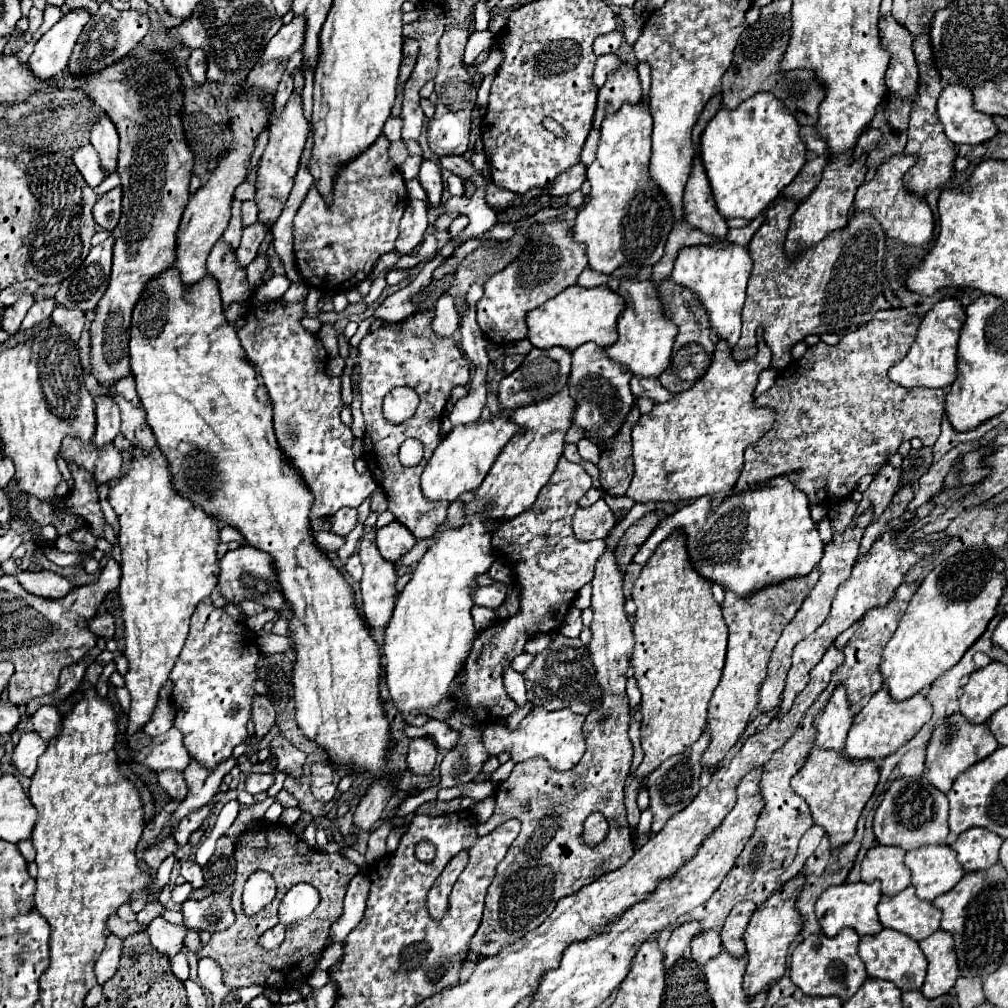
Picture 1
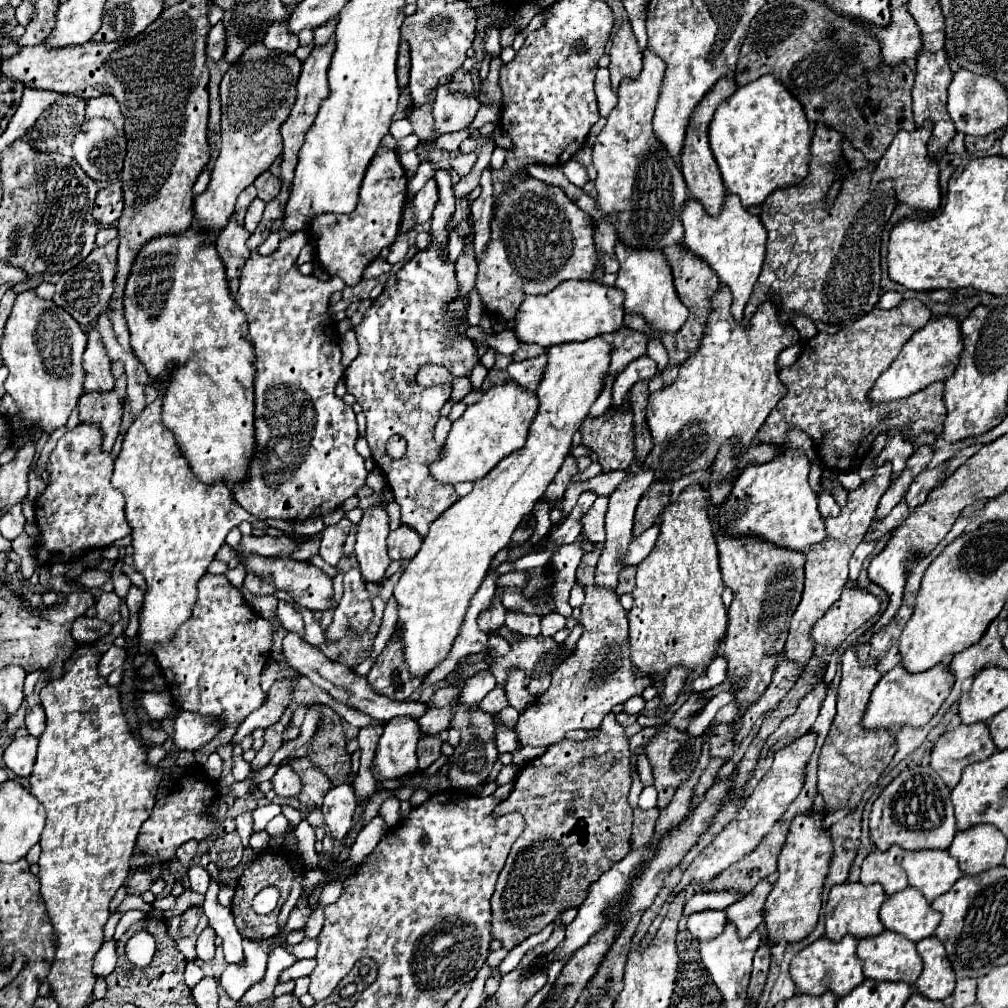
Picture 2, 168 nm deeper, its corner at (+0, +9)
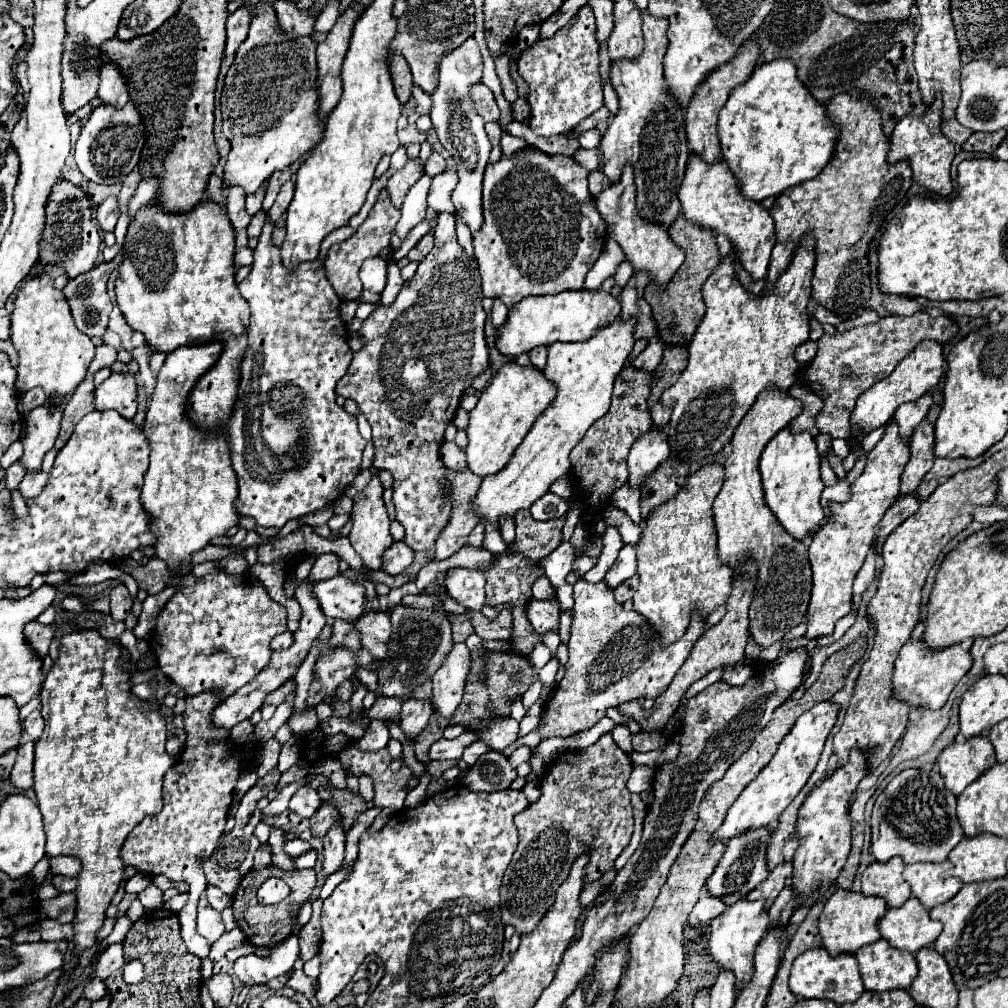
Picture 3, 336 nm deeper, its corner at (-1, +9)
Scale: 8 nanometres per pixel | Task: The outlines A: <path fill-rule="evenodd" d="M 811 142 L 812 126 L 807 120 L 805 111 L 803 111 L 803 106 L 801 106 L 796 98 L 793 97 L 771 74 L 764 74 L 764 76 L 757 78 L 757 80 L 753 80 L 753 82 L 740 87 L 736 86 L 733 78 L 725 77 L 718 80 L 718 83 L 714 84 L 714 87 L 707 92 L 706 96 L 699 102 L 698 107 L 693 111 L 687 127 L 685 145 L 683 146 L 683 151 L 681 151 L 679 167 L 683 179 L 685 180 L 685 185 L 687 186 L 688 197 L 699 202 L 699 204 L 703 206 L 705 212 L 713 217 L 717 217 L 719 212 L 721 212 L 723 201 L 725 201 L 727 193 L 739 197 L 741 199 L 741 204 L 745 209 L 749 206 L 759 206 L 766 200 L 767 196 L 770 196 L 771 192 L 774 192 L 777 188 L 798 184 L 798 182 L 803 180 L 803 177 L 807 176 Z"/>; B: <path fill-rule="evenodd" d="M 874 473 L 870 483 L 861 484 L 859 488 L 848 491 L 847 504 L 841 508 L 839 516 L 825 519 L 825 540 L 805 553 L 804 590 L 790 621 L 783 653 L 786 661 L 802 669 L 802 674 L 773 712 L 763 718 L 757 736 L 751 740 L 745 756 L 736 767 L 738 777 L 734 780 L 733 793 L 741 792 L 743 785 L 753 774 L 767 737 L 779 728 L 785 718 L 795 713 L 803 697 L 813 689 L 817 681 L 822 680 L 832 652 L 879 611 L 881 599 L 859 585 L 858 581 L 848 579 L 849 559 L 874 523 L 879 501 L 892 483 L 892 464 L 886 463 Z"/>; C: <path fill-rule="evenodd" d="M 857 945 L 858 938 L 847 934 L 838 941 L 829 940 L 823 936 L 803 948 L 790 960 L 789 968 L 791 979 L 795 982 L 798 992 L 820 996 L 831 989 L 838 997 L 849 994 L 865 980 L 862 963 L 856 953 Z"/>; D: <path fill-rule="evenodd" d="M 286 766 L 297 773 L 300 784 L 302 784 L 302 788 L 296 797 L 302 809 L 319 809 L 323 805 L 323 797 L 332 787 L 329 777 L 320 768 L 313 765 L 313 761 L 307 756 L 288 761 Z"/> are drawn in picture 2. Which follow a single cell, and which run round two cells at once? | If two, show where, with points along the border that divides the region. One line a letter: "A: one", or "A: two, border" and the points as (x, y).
A: two, border (738, 87), (716, 108), (707, 130), (709, 147), (727, 192)
B: two, border (848, 579), (842, 586), (839, 596), (810, 629), (812, 652), (803, 669)
C: one
D: one

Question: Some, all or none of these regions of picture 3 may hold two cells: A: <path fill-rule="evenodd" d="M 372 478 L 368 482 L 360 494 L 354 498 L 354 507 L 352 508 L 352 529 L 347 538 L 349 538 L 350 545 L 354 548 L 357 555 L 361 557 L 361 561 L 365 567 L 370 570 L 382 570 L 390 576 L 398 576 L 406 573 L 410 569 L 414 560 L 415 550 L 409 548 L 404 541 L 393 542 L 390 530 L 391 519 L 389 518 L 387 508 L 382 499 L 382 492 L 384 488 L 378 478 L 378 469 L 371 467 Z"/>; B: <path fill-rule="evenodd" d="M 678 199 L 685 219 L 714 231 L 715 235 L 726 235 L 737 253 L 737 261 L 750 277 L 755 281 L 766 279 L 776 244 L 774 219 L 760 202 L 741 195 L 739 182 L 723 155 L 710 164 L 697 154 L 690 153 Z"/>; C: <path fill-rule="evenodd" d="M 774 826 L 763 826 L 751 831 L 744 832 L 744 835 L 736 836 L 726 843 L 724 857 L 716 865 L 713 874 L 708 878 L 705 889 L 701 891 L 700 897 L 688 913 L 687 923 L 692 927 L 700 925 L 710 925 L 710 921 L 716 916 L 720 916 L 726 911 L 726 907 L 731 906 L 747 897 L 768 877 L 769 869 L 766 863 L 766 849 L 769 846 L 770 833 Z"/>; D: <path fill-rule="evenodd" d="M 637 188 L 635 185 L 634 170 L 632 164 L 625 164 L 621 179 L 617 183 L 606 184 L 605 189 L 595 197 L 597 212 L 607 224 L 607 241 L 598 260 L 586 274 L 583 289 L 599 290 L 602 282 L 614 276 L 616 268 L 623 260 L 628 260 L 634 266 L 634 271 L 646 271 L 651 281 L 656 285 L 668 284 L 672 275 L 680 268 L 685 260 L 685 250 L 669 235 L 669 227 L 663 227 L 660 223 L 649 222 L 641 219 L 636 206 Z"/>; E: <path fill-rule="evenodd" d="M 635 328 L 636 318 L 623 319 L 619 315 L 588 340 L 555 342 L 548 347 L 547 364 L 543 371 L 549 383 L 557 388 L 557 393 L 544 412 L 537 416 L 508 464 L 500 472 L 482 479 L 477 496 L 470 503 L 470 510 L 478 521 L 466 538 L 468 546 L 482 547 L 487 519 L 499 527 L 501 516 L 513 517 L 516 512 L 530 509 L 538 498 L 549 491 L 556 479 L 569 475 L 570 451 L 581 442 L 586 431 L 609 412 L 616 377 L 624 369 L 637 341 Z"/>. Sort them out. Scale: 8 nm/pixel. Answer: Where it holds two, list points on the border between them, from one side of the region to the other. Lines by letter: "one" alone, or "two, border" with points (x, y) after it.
A: two, border (393, 542), (383, 552), (379, 569)
B: one
C: two, border (704, 889), (719, 897), (726, 906)
D: two, border (608, 238), (613, 239), (617, 243), (625, 259)
E: one

